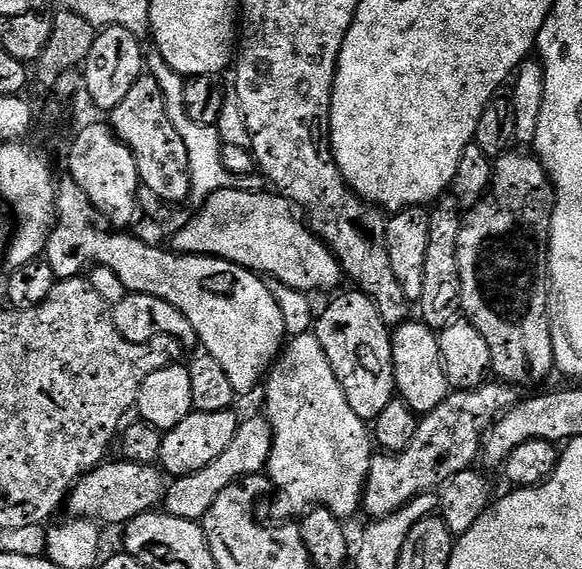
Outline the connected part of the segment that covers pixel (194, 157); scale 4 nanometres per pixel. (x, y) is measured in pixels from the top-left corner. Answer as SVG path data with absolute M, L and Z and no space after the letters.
M156 49L148 52L147 71L162 86L167 101L167 109L171 113L171 121L175 125L175 129L179 129L179 137L183 137L189 147L189 156L193 166L194 192L198 196L201 194L201 197L208 197L214 191L222 191L224 187L230 186L231 176L227 168L224 167L223 157L221 156L223 142L218 134L218 128L195 125L195 121L191 121L191 117L187 113L187 105L185 104L186 76L176 72Z

